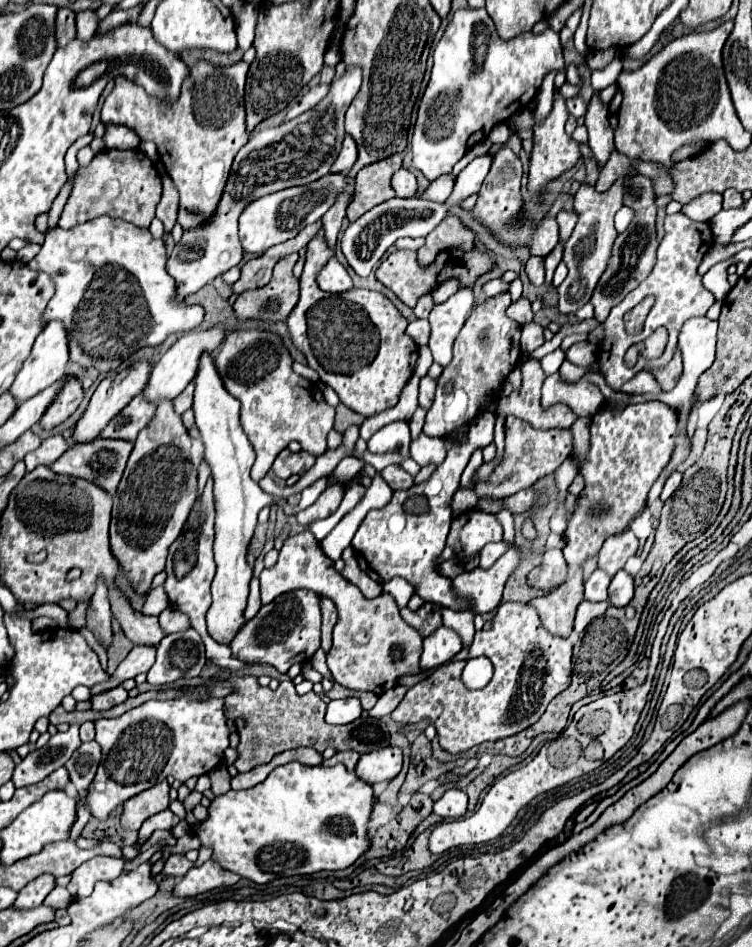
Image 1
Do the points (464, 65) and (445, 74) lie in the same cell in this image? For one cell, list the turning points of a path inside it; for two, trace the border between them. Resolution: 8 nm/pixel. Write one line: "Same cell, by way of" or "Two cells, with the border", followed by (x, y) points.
Same cell, by way of (454, 70)

